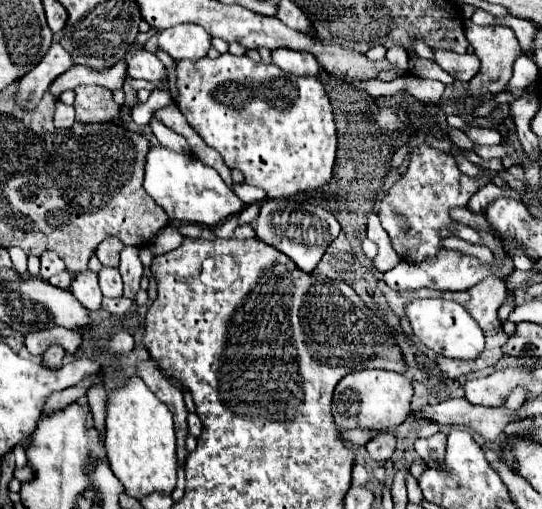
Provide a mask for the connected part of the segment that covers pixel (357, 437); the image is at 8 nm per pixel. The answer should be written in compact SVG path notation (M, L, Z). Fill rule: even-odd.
M341 430L341 440L345 442L351 442L353 446L365 446L373 436L377 436L381 432L375 432L375 430Z

